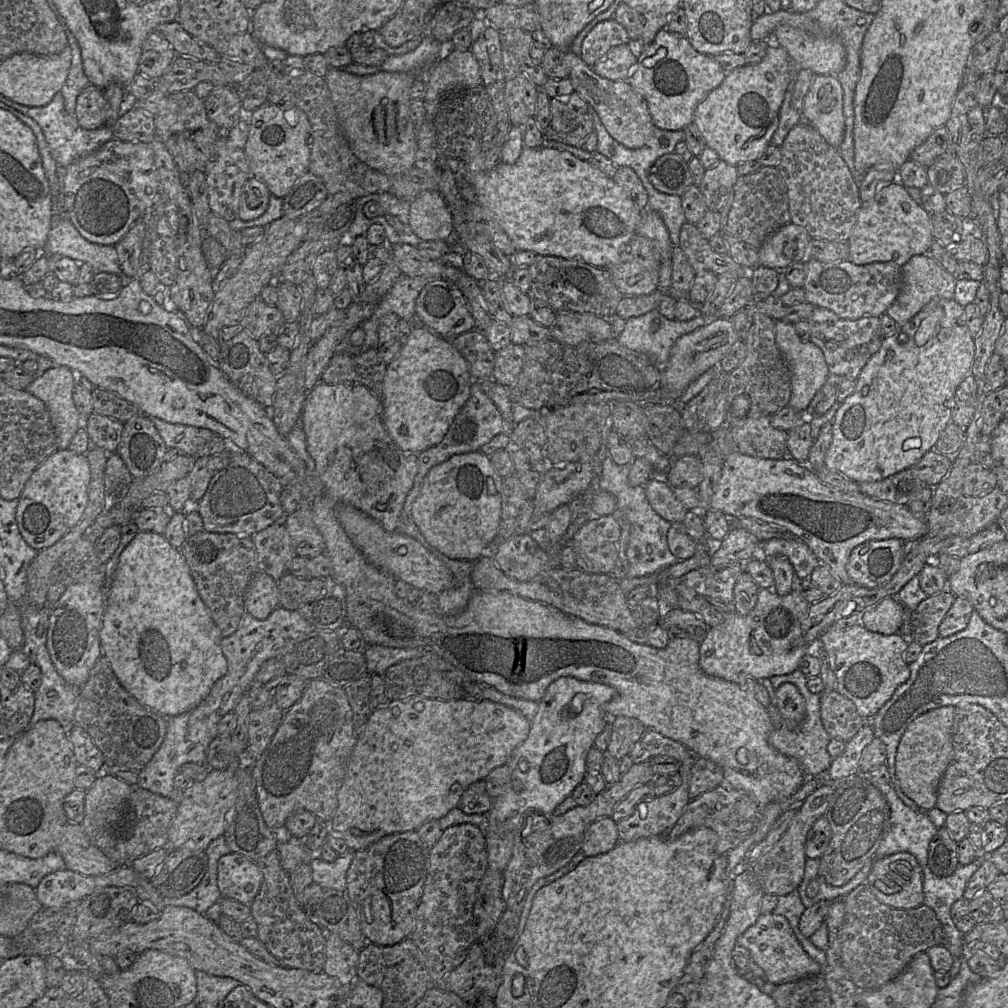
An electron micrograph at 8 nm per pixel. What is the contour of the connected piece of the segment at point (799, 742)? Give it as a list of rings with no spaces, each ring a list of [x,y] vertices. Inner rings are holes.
[[[795,670],[791,674],[773,676],[771,682],[775,689],[778,689],[785,683],[794,684],[805,700],[806,717],[802,724],[797,728],[791,728],[782,719],[776,702],[771,702],[767,707],[771,722],[772,731],[770,732],[768,742],[771,747],[779,751],[785,756],[796,759],[807,777],[825,777],[830,768],[833,758],[830,756],[827,746],[831,740],[830,735],[825,730],[820,711],[820,695],[809,691],[807,687],[808,678],[799,670]]]

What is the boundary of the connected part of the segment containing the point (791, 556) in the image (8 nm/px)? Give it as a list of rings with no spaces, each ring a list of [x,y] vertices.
[[[773,538],[761,542],[757,556],[768,560],[777,555],[784,555],[789,559],[797,580],[810,578],[813,570],[821,563],[809,546],[799,539]]]

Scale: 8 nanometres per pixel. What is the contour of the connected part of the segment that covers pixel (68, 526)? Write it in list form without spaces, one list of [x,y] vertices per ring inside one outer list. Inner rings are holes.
[[[56,450],[32,473],[19,498],[16,519],[24,540],[37,551],[46,549],[75,527],[89,499],[90,466],[85,454]]]

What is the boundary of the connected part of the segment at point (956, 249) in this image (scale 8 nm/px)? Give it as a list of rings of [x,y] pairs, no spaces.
[[[970,218],[963,219],[962,241],[951,242],[946,248],[955,260],[970,261],[983,267],[987,261],[987,245],[983,240],[967,234],[972,232],[974,224]]]

